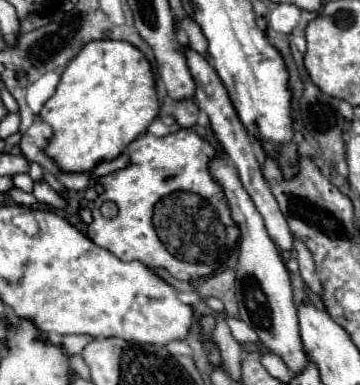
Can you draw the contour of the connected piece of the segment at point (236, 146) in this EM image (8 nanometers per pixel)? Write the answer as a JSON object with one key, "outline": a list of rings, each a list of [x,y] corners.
{"outline":[[[186,50],[186,60],[188,60],[188,66],[190,66],[190,72],[192,72],[192,78],[196,82],[196,104],[210,116],[210,124],[212,124],[212,130],[220,142],[220,146],[224,148],[224,152],[230,156],[230,160],[236,164],[238,168],[238,174],[240,174],[240,180],[242,180],[242,186],[244,190],[248,192],[250,200],[254,202],[256,210],[262,214],[264,218],[264,224],[266,224],[266,230],[270,234],[270,238],[274,240],[274,244],[280,248],[280,250],[292,250],[292,236],[290,236],[290,228],[286,226],[286,218],[282,218],[282,212],[278,210],[278,202],[274,198],[274,194],[270,194],[270,186],[264,182],[262,178],[262,170],[260,170],[260,162],[254,154],[254,148],[252,148],[252,140],[248,138],[246,134],[246,128],[242,126],[232,102],[230,102],[230,96],[222,84],[222,80],[218,78],[216,70],[210,66],[210,62],[200,56],[198,52],[194,50]]]}

